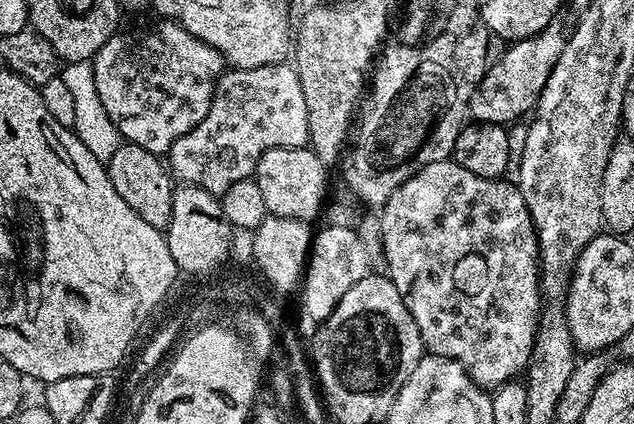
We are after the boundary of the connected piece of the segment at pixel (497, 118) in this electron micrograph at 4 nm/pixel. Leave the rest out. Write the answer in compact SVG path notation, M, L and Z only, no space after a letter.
M553 22L536 36L509 43L508 48L484 73L479 84L468 96L467 115L481 124L511 125L527 117L535 109L538 98L546 86L546 78L554 70L554 62L562 58L566 32Z

